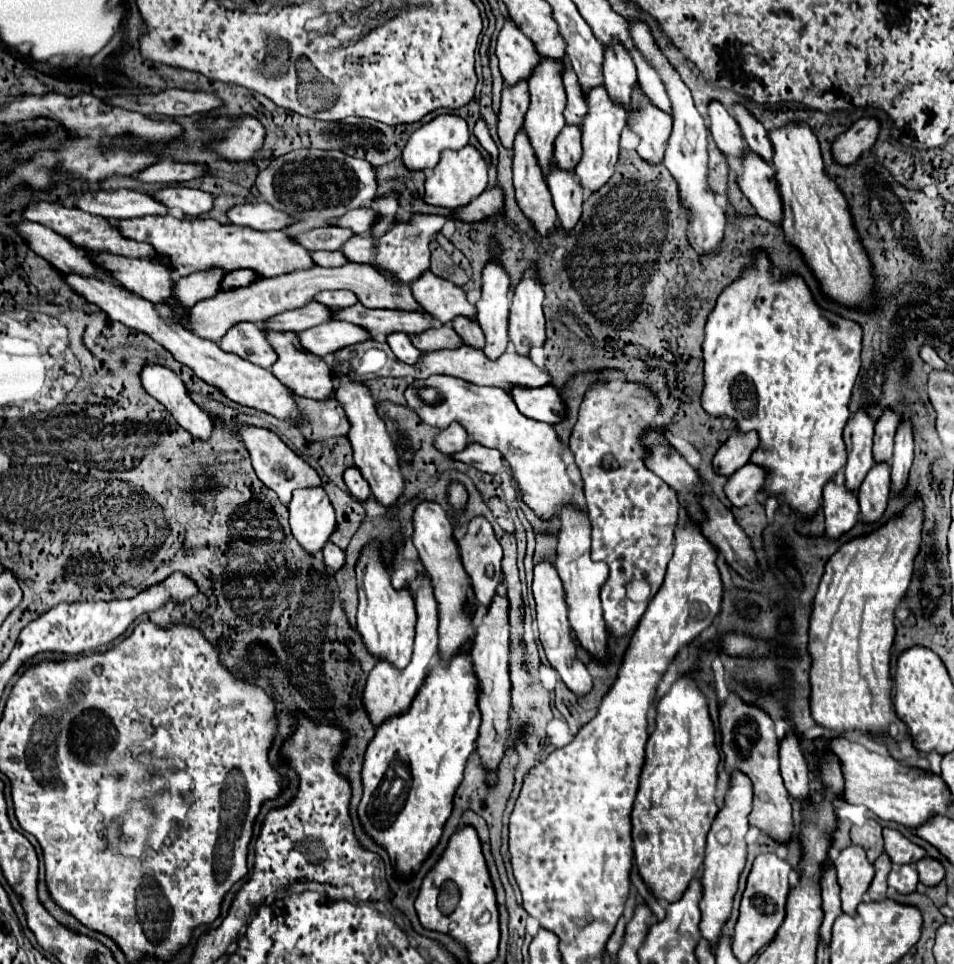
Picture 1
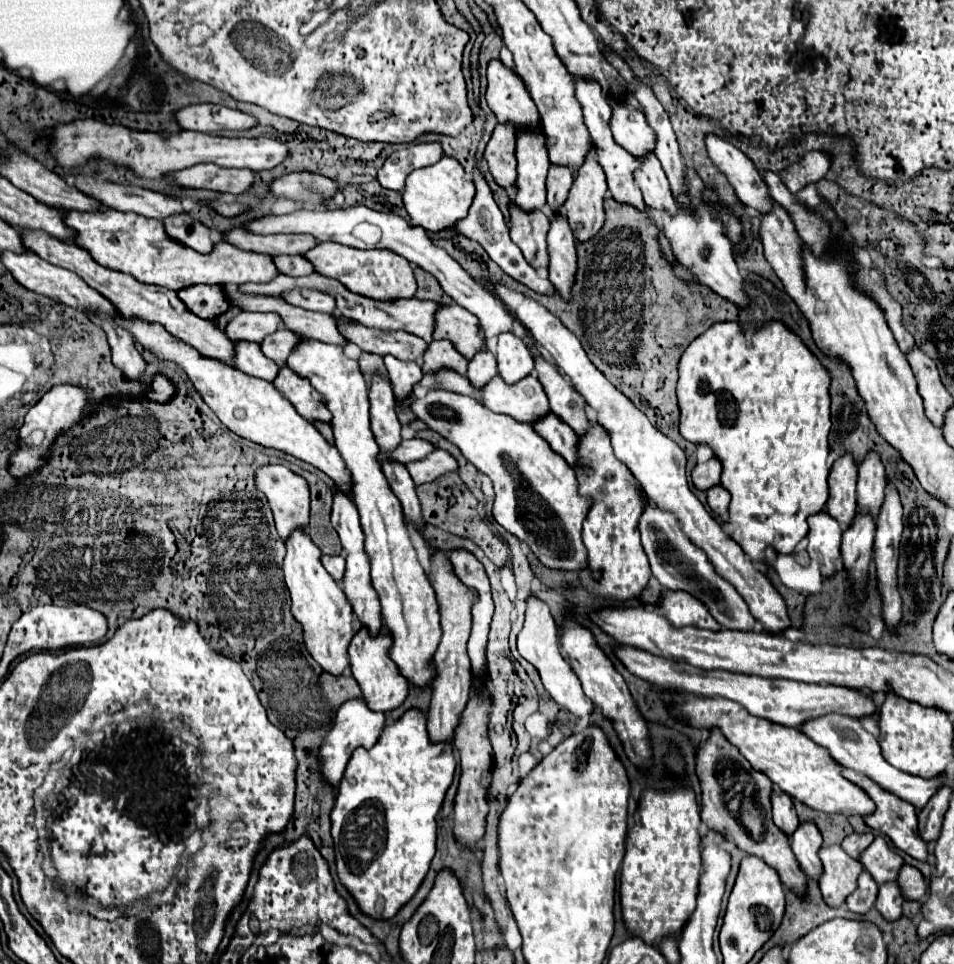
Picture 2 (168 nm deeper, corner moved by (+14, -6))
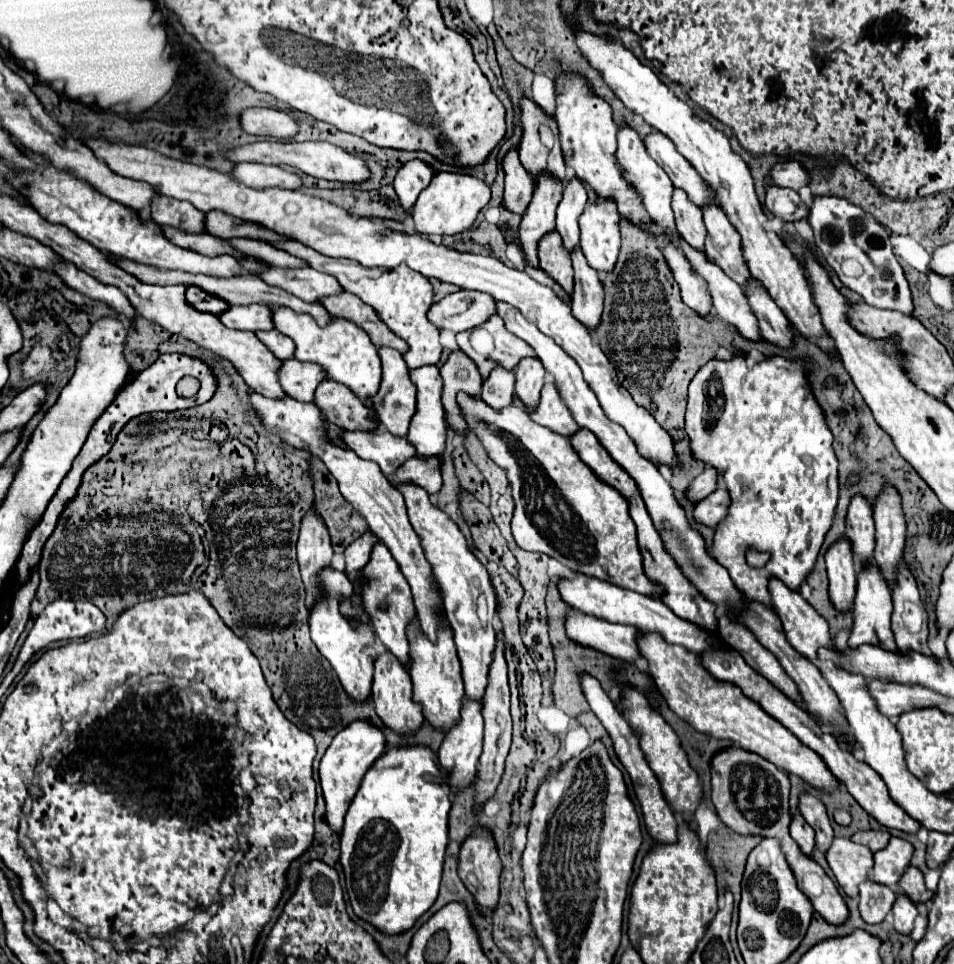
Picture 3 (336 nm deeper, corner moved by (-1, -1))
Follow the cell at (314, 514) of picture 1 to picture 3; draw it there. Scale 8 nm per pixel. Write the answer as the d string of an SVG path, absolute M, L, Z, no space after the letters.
M334 568L320 572L320 584L324 586L324 598L316 602L316 610L310 614L310 632L312 642L320 650L320 654L330 662L330 666L336 670L338 680L354 702L366 702L372 694L372 676L374 676L374 660L378 656L376 648L376 634L368 622L358 622L358 628L354 626L354 620L348 620L340 614L340 598L346 598L352 594L352 584L344 572L338 572Z

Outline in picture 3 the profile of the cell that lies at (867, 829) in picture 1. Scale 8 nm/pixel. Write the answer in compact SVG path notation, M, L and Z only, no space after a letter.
M868 830L868 832L856 832L850 836L852 842L858 842L858 844L864 844L868 846L872 852L878 852L880 848L884 848L890 840L890 834L888 832L876 832L876 830Z

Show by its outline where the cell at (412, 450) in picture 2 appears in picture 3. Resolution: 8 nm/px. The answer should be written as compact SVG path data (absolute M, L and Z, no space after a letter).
M380 426L380 430L376 430L376 432L344 430L340 434L340 438L360 458L376 462L380 466L380 470L384 472L384 476L392 474L398 466L402 466L416 452L416 450L412 450L412 444L406 442L406 438L388 434L388 430L384 430L384 426Z

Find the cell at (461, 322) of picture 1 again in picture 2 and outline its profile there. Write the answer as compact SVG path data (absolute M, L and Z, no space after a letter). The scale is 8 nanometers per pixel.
M447 339L433 341L429 345L429 349L425 351L423 359L425 359L423 371L433 371L433 367L455 367L455 371L463 373L463 375L467 371L467 359Z

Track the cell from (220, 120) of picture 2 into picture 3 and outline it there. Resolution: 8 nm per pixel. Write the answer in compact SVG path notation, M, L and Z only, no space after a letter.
M250 108L242 114L240 122L248 134L256 134L256 136L290 140L298 134L296 120L290 114L272 108Z

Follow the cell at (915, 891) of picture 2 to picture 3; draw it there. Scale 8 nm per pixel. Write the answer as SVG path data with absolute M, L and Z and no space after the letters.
M910 866L910 868L904 872L904 876L900 878L898 886L900 886L900 890L902 890L914 904L918 904L918 902L928 902L928 900L932 900L932 896L934 896L934 892L930 892L930 890L924 886L924 876L922 876L922 872L920 872L918 868L914 868L914 866Z

